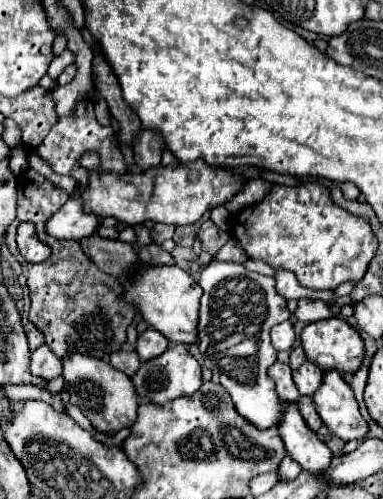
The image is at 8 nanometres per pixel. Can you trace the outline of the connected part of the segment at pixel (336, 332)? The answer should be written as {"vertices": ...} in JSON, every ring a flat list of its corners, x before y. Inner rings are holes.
{"vertices":[[326,318,308,324,302,330,302,346,306,350,306,358,318,366,324,366,322,356,330,356,330,370,336,368,340,374,354,374,364,362,364,340,358,330,354,330,342,318]]}

